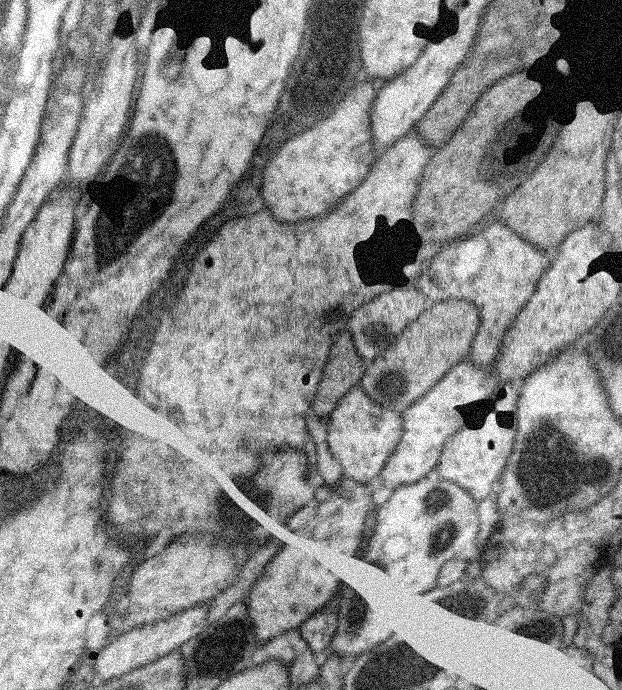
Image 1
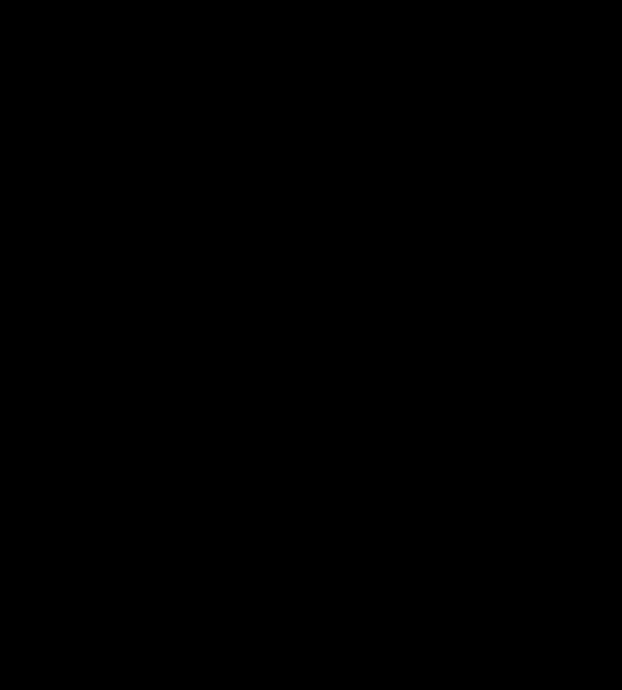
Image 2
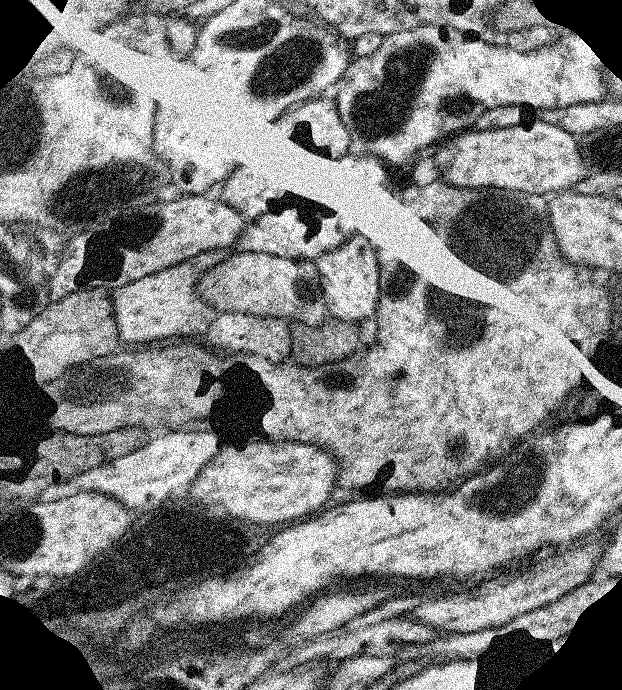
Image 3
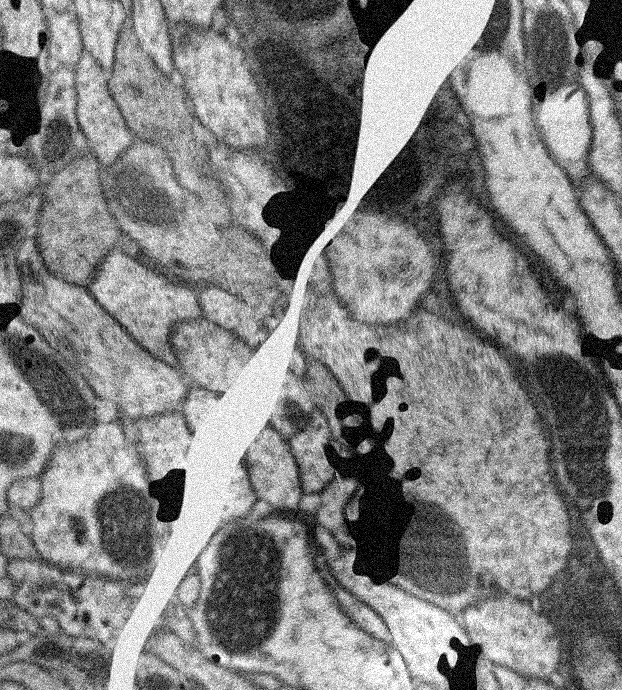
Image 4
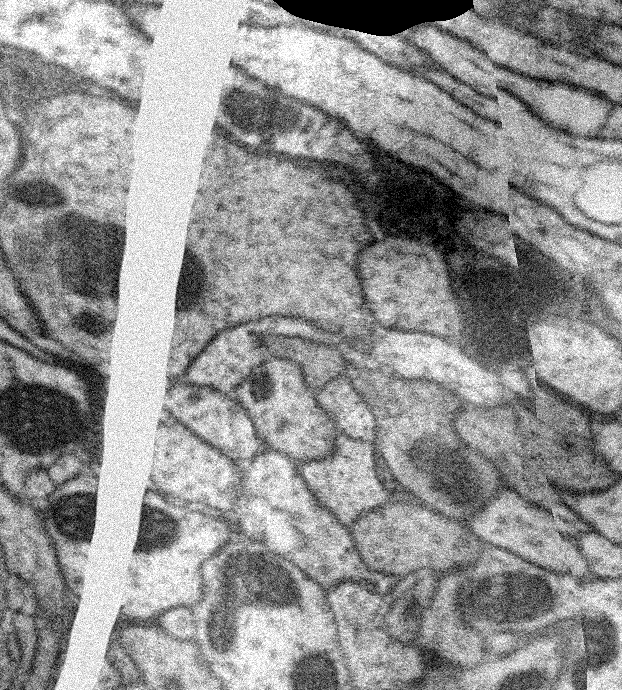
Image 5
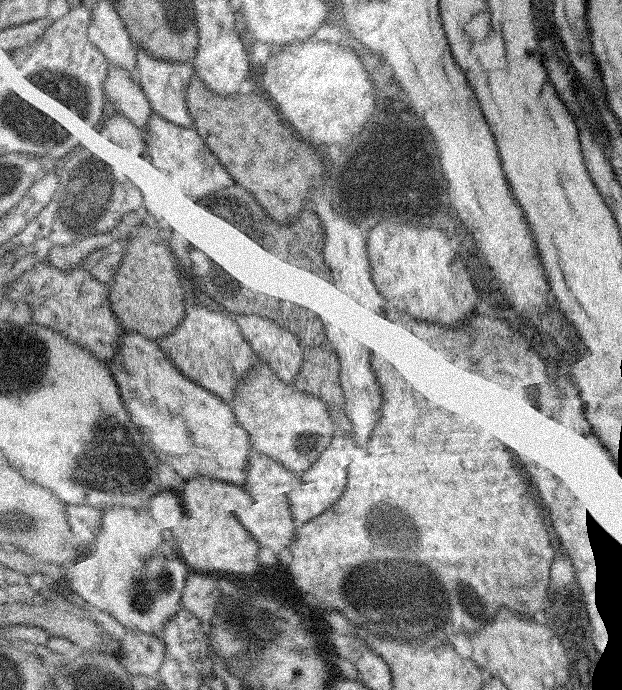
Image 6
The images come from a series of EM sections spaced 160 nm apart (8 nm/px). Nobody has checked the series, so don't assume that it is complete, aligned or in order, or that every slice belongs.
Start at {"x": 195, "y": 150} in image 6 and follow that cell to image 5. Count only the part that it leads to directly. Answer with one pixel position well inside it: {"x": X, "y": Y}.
{"x": 511, "y": 523}

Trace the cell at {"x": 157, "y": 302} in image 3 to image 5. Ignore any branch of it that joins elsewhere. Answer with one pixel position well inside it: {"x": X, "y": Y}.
{"x": 345, "y": 482}

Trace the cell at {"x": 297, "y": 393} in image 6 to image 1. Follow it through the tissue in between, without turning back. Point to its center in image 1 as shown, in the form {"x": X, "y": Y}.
{"x": 443, "y": 335}

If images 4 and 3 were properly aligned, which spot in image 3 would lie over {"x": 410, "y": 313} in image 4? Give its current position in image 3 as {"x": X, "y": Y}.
{"x": 363, "y": 470}

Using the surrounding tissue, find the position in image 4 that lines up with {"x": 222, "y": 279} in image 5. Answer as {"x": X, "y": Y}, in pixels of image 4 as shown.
{"x": 425, "y": 486}

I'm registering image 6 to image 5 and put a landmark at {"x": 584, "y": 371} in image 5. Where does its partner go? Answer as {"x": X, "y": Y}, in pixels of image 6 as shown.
{"x": 290, "y": 72}

